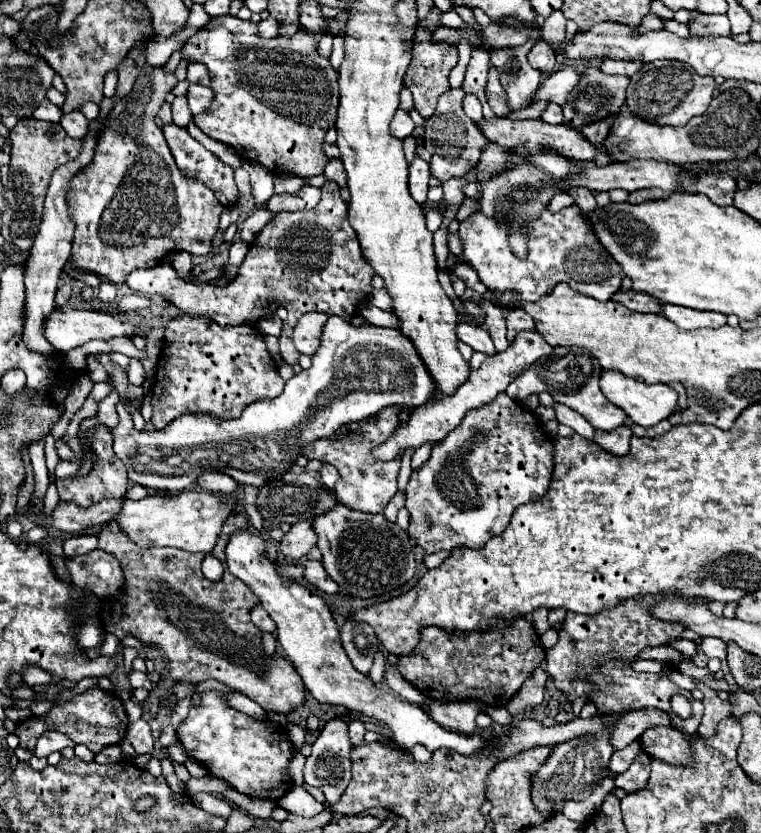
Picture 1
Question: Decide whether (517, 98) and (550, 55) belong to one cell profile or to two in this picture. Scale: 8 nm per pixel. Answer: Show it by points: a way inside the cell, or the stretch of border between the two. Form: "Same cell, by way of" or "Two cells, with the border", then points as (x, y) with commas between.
Two cells, with the border (537, 41), (537, 44), (530, 50), (530, 52), (528, 52), (527, 59), (528, 62), (536, 70), (539, 70), (542, 73)

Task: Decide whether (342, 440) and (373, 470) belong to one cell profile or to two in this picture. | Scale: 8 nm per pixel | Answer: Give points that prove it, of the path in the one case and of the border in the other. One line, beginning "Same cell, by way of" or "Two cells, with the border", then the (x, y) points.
Same cell, by way of (359, 456)

